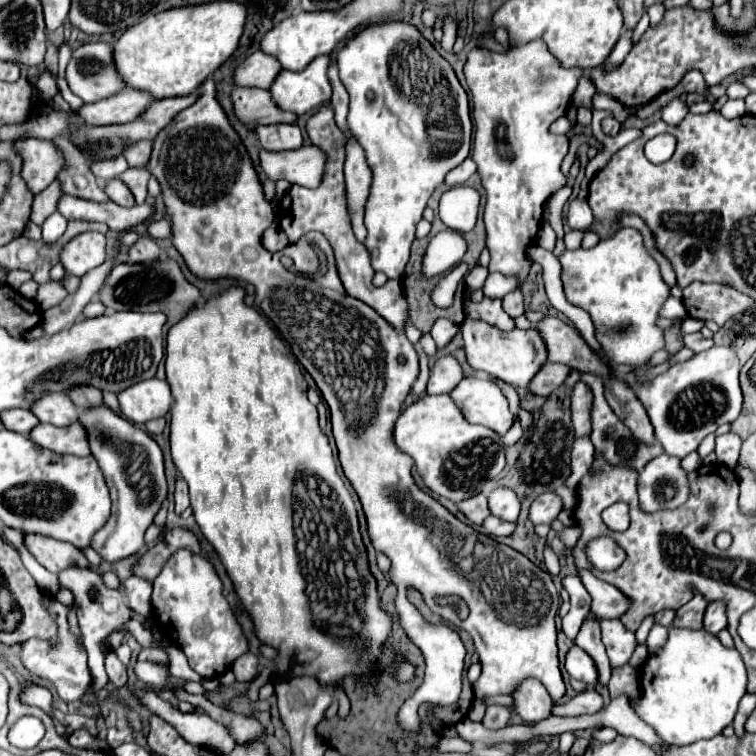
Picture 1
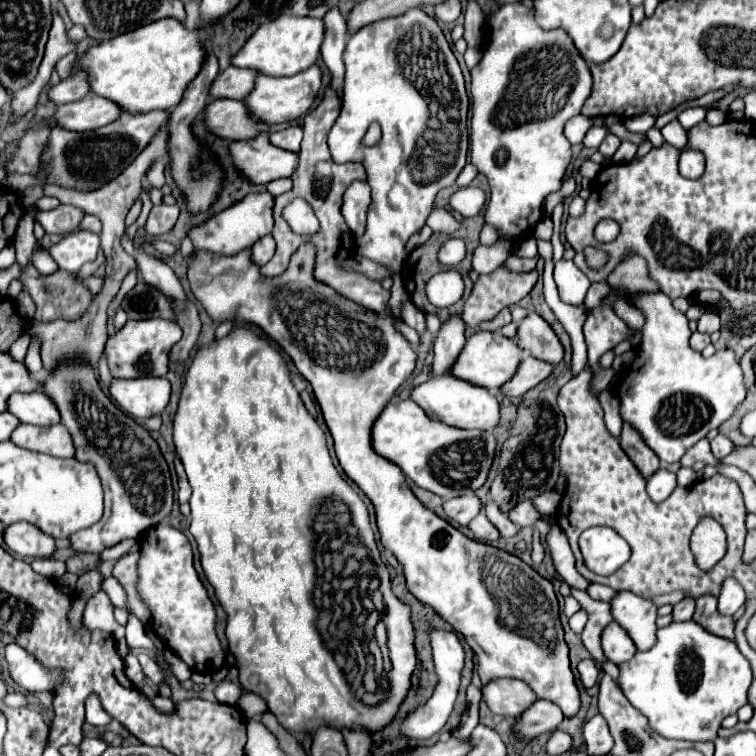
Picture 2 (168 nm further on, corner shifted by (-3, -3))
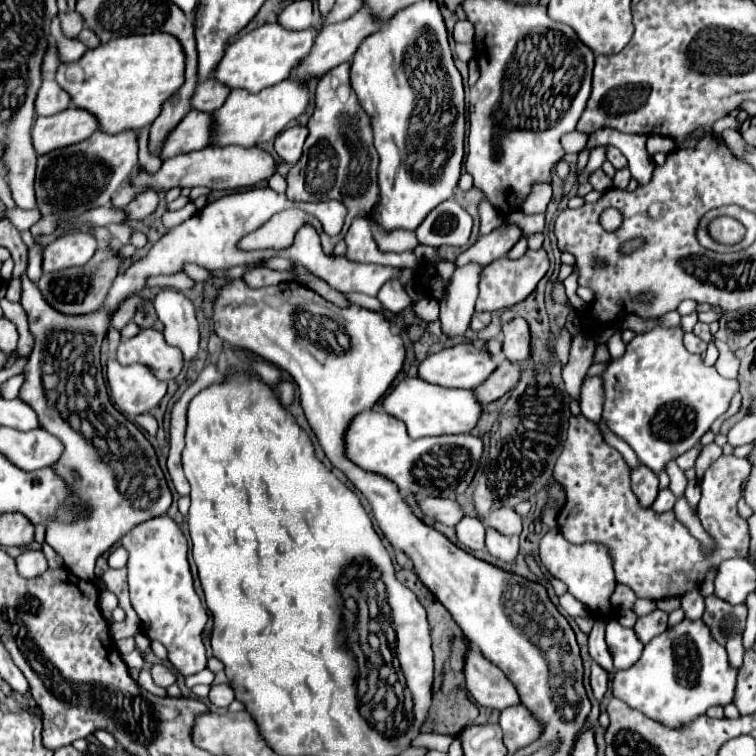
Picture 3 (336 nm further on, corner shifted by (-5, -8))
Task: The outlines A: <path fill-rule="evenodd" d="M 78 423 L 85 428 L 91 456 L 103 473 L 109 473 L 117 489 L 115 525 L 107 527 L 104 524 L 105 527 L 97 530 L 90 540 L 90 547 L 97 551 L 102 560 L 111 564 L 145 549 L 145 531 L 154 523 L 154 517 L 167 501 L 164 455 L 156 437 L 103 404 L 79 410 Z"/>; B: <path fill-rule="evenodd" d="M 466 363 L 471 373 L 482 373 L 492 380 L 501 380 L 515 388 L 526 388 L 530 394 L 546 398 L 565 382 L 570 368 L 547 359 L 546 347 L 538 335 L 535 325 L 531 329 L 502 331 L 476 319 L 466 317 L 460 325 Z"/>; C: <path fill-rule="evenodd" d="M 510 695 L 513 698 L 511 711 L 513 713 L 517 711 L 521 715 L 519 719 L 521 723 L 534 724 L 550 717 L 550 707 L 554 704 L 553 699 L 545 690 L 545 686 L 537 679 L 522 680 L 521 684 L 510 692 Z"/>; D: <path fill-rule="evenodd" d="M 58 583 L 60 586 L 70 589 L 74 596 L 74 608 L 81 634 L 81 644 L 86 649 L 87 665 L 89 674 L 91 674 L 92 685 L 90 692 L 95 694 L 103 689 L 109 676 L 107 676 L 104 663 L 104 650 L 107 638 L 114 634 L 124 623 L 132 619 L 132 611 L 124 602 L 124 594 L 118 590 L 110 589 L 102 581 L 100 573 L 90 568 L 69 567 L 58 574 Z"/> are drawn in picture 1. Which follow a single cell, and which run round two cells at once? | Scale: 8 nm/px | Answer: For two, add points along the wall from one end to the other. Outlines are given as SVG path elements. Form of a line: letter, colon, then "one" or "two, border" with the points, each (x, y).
A: one
B: two, border (548, 360), (537, 369), (525, 387)
C: one
D: one

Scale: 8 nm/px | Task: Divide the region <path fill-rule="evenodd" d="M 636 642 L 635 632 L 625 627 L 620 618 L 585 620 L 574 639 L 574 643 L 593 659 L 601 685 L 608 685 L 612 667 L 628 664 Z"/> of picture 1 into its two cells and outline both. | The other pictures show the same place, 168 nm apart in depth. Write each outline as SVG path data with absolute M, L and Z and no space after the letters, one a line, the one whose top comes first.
M590 618L590 620L585 620L574 639L574 643L582 651L586 651L590 659L593 659L594 666L597 667L598 683L608 685L612 665L610 665L610 659L607 657L605 646L603 646L601 640L600 619Z
M618 619L600 620L601 640L612 667L628 664L636 647L635 632Z

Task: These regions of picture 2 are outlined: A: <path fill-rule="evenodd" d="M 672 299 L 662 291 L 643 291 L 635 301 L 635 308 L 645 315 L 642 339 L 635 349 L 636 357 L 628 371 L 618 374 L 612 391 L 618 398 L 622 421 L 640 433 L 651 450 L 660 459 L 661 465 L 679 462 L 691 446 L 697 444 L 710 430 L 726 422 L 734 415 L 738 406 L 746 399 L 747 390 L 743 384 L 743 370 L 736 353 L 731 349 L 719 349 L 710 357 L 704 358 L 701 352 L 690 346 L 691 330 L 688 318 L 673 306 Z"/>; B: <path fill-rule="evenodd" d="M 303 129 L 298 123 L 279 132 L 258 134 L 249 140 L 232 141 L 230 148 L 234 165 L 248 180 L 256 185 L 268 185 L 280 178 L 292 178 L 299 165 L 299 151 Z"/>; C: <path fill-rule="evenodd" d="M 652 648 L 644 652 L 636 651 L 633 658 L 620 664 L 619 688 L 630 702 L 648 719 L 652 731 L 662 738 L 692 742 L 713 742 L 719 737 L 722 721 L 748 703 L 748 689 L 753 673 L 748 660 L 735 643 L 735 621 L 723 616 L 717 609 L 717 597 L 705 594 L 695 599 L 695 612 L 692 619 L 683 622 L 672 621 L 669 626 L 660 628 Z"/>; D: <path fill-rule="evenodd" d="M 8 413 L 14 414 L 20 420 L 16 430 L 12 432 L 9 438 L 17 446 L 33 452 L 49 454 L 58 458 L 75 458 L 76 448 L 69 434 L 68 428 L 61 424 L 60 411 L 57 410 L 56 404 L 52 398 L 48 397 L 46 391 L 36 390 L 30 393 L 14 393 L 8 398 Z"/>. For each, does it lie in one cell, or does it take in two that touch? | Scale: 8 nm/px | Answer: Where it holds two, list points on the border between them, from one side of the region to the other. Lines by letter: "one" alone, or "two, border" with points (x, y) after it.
A: one
B: two, border (269, 133), (268, 139), (271, 143), (280, 148), (298, 153)
C: two, border (690, 619), (699, 623), (707, 631), (734, 641)
D: two, border (21, 423), (32, 423), (34, 425), (60, 424)

